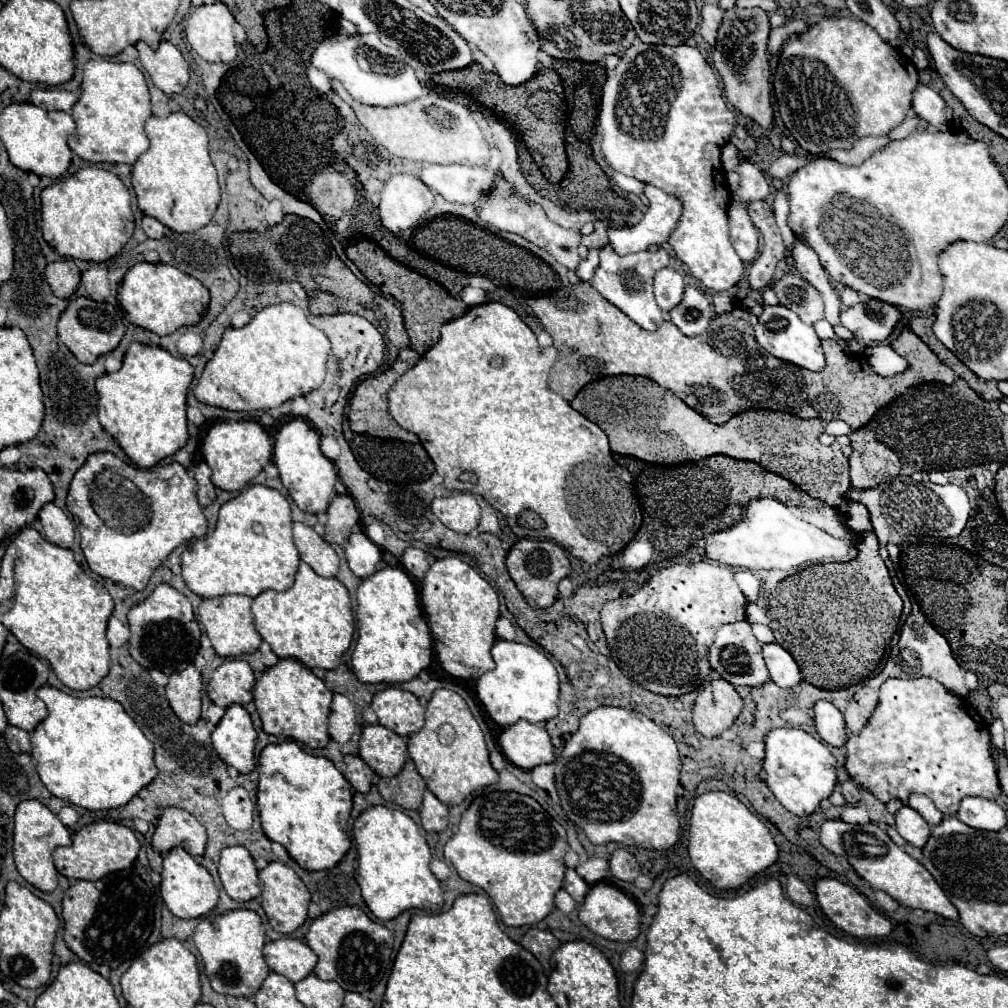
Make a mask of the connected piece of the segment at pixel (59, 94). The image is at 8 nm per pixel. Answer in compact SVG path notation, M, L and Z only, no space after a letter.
M32 90L32 104L44 108L44 110L62 110L70 112L72 106L76 104L76 94L68 90Z

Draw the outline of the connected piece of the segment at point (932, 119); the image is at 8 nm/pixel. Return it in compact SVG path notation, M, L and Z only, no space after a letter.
M918 84L918 88L912 94L912 108L920 118L936 126L940 132L948 130L948 120L952 118L952 110L940 98L940 94L934 92L928 84Z

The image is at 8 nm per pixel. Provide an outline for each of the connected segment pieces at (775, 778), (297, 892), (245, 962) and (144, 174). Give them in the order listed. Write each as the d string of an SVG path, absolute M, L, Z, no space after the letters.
M796 726L774 728L768 732L764 772L772 794L786 810L796 816L810 816L820 806L820 802L834 792L836 786L836 758L820 740Z
M270 862L264 870L260 870L260 880L264 884L262 908L268 916L270 926L282 934L290 934L296 928L300 928L306 922L308 902L311 902L311 894L304 886L304 882L300 880L300 876L290 866L286 866L282 862Z
M230 910L226 914L202 918L196 926L194 942L204 960L204 970L210 984L220 994L242 998L254 996L264 978L270 974L270 968L262 956L262 948L266 944L265 927L254 910Z
M174 112L166 118L150 116L146 122L146 134L150 138L150 148L134 162L132 166L132 186L138 198L138 208L160 220L164 226L168 226L174 232L196 232L202 226L206 226L220 202L220 186L216 168L208 156L208 134L206 130L196 124L190 116L184 112Z

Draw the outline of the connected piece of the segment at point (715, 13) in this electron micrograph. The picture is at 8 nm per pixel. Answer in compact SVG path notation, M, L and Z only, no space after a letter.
M704 4L702 6L700 32L702 32L702 38L708 44L714 44L716 42L716 30L718 30L718 26L722 22L722 16L724 16L724 10L720 10L716 4Z

